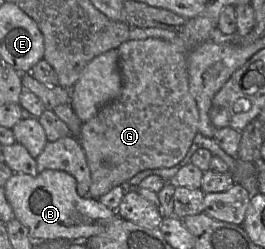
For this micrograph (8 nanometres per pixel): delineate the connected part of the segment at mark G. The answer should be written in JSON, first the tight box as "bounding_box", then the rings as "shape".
{"bounding_box":[81,17,234,199],"shape":[[[207,17],[187,19],[174,40],[148,38],[127,40],[118,48],[118,64],[122,78],[119,95],[100,108],[98,113],[81,126],[81,143],[91,173],[90,195],[99,199],[117,186],[128,184],[137,173],[148,169],[170,168],[178,165],[187,155],[199,132],[199,111],[189,90],[187,58],[196,46],[208,42],[230,41],[234,35],[223,35]]]}

